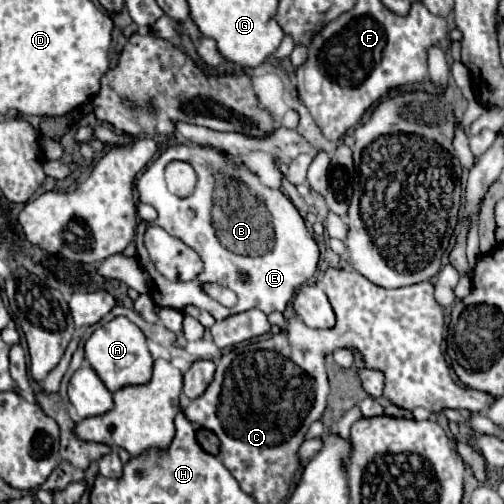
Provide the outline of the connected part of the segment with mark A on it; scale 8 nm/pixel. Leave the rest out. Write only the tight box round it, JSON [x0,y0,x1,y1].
[84,316,154,392]

